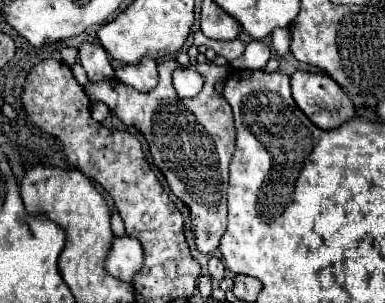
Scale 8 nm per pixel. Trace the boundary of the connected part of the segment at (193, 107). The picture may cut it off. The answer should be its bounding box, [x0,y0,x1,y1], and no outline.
[84,60,234,254]

